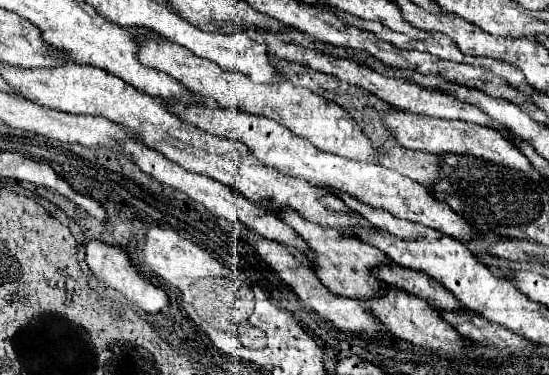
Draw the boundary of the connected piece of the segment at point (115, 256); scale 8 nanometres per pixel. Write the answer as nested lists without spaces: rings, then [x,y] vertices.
[[[89,241],[87,243],[87,265],[91,269],[91,273],[101,279],[105,285],[121,291],[131,303],[135,303],[139,309],[143,309],[145,313],[159,313],[165,305],[169,305],[169,297],[163,289],[155,287],[153,283],[149,283],[145,277],[141,277],[137,273],[137,269],[131,265],[129,255],[123,247],[119,245],[107,245],[103,241]]]

